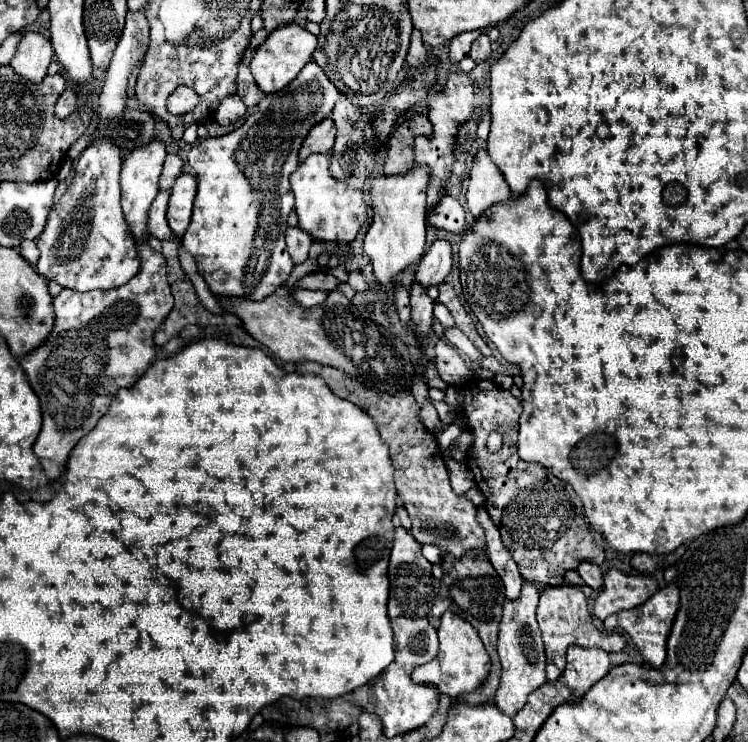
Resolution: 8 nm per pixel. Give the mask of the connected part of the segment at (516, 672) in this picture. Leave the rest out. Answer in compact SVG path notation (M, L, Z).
M525 581L521 595L517 599L505 599L503 601L503 617L499 625L499 639L497 639L497 651L501 659L501 685L495 695L497 707L513 717L525 703L531 691L541 687L547 677L545 677L545 649L541 641L541 631L535 619L535 609L539 603L539 589L535 583Z

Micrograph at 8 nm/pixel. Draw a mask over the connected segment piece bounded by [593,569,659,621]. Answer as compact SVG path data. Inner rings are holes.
M609 569L605 573L603 589L595 601L593 615L603 621L613 613L635 609L641 603L645 603L657 589L659 585L653 577L627 575L619 569Z

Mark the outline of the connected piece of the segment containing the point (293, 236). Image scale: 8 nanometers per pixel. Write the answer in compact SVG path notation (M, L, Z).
M287 227L285 231L285 241L287 241L287 251L291 255L291 259L295 263L303 263L309 255L309 247L311 247L311 237L301 231L299 227Z

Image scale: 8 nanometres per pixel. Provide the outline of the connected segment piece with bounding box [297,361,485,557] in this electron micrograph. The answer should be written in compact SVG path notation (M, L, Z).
M313 361L297 363L299 373L315 373L325 379L329 389L355 405L359 405L363 411L367 411L391 449L391 459L395 465L395 485L399 497L405 501L405 509L413 521L413 537L419 543L435 543L441 545L443 551L451 553L453 557L461 557L469 549L485 549L483 529L479 527L475 519L477 507L465 497L457 497L449 485L449 473L445 467L445 461L441 457L441 449L437 445L437 439L433 433L427 433L425 425L419 419L419 405L409 391L399 391L395 395L389 393L377 393L365 387L359 379L353 379L351 375L343 373L341 369L319 365Z

